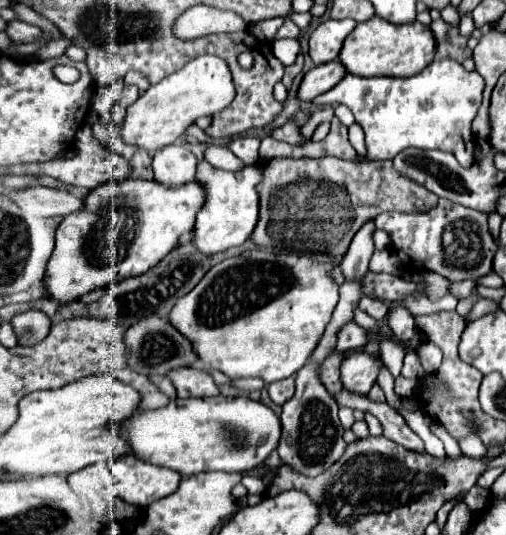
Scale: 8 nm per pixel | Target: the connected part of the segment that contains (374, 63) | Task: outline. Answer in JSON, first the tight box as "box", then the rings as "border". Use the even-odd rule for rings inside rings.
{"box":[340,16,436,76],"border":[[[372,16],[366,22],[360,22],[354,32],[344,40],[340,60],[346,64],[346,70],[356,76],[412,76],[424,70],[436,52],[436,38],[428,26],[420,22],[414,24],[388,24],[386,20]]]}

